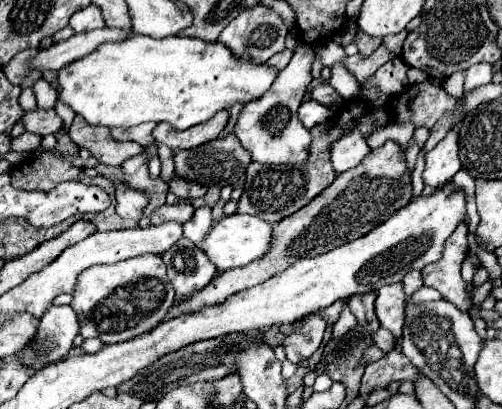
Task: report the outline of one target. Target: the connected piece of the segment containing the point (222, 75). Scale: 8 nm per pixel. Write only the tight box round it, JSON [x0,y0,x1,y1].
[30,27,276,131]

